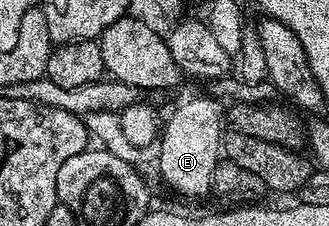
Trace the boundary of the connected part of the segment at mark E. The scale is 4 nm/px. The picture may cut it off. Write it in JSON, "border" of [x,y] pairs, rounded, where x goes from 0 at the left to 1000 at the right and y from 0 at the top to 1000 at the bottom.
{"border":[[[641,420],[584,429],[535,469],[502,562],[495,549],[480,624],[480,637],[486,633],[480,748],[495,792],[541,850],[571,872],[602,872],[641,841],[647,757],[675,677],[681,575],[675,580],[672,553],[681,549],[678,509],[690,482],[690,460],[672,434],[653,434]]]}

